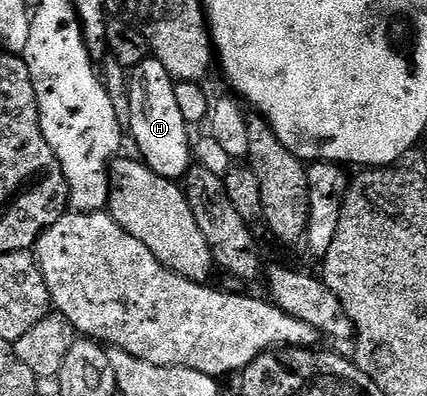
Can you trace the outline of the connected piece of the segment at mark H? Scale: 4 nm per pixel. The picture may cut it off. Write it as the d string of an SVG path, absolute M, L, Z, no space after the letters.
M152 58L145 60L138 66L132 69L129 80L129 120L127 116L127 128L133 131L133 140L137 143L137 148L140 159L150 168L155 174L159 174L163 178L174 182L180 181L185 173L191 167L191 140L187 131L187 125L181 107L177 101L177 89L174 81L167 74L167 70L163 70L163 62Z

